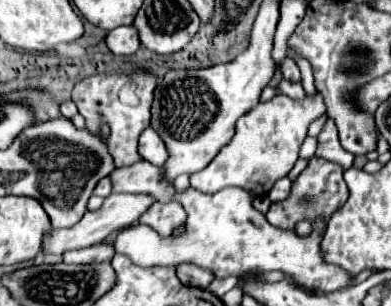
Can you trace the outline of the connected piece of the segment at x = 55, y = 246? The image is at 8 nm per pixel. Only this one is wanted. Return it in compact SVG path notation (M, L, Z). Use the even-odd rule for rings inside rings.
M111 193L105 203L101 205L101 209L97 211L87 211L83 215L83 219L75 225L75 227L69 227L69 229L55 229L51 237L45 239L45 253L55 253L55 255L63 255L65 251L71 251L71 249L81 249L81 247L91 247L95 243L101 243L107 239L109 233L115 233L115 231L123 231L127 227L131 227L133 223L139 221L139 217L155 203L155 197L149 195L149 193L139 193L139 195L133 195L133 193Z

